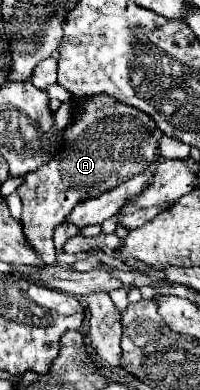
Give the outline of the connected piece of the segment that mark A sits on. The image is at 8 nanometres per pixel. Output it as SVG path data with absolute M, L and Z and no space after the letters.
M109 95L73 97L69 103L75 113L73 121L63 129L63 149L57 151L47 165L27 173L17 187L23 201L21 223L25 237L47 265L53 265L57 257L53 245L55 227L61 225L77 203L115 189L161 157L159 141L163 133L157 131L157 123L153 123L147 113L137 111L137 107L117 103L117 99L109 99Z

